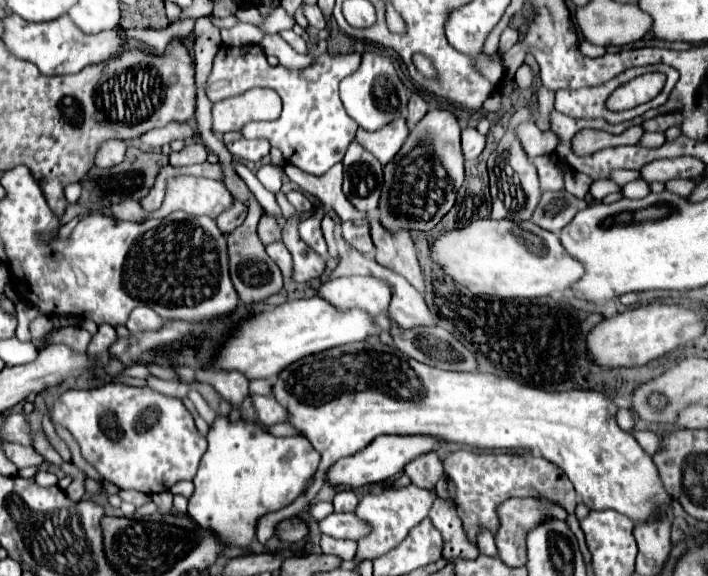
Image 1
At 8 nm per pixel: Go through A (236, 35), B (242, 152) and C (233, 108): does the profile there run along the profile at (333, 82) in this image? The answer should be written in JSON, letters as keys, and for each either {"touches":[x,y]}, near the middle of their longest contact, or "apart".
{"A":{"touches":[240,45]},"B":{"touches":[258,137]},"C":{"touches":[257,119]}}

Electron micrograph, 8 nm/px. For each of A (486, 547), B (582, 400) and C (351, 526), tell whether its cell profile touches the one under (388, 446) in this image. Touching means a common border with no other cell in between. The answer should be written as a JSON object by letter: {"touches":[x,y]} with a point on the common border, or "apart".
{"A":"apart","B":{"touches":[381,435]},"C":"apart"}

